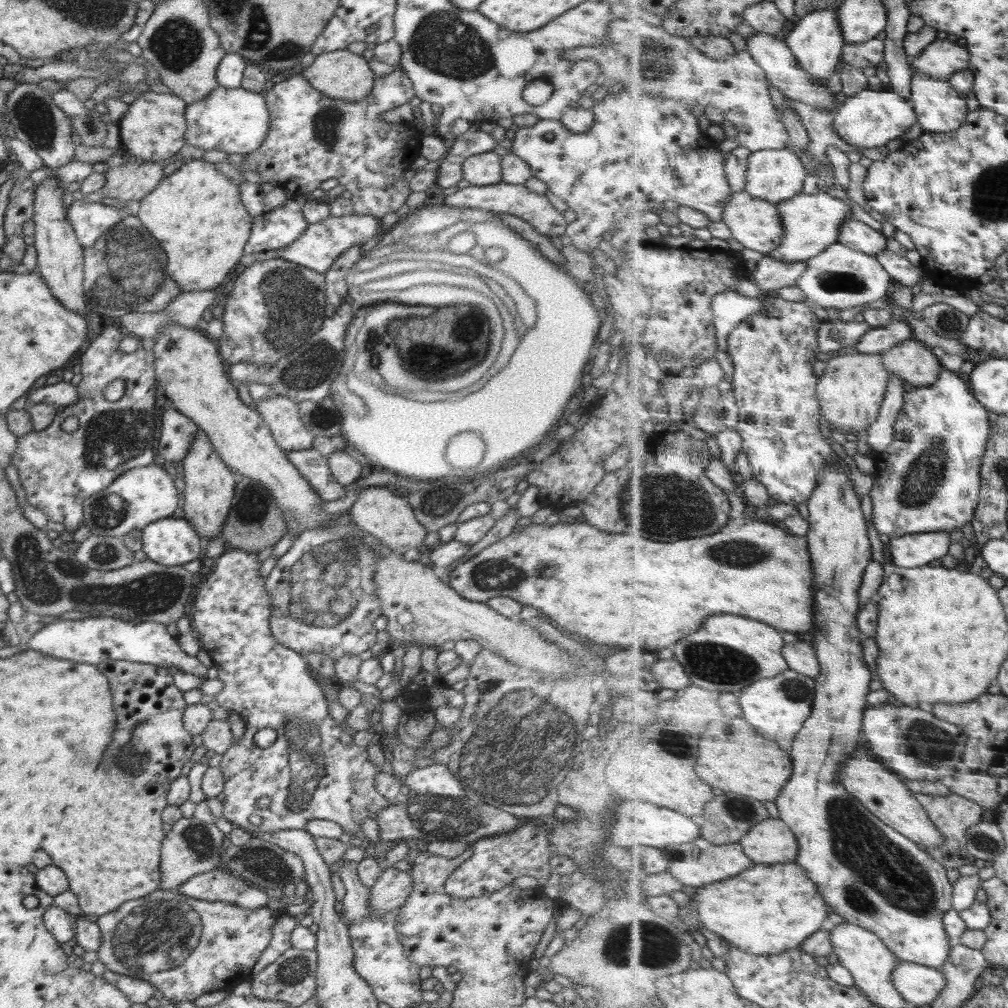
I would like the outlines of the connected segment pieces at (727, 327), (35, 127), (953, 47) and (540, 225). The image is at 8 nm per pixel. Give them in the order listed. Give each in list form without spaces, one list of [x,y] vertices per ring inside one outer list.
[[[727,290],[715,296],[717,335],[720,348],[729,352],[729,338],[736,327],[752,315],[765,309],[761,297],[743,296],[735,290]]]
[[[36,83],[18,84],[7,97],[6,106],[6,120],[14,127],[14,136],[29,144],[39,154],[43,166],[57,168],[71,161],[77,144],[71,118],[54,104],[51,92],[42,90]]]
[[[949,39],[931,44],[912,62],[915,74],[950,80],[957,72],[971,66],[972,53],[968,46],[961,46]]]
[[[504,181],[488,186],[470,185],[458,189],[457,192],[450,194],[450,196],[446,196],[443,202],[446,206],[482,208],[483,210],[490,210],[496,215],[500,213],[512,214],[526,220],[538,233],[547,235],[549,238],[552,236],[565,238],[566,228],[568,227],[564,215],[548,201],[545,195],[532,192],[524,185],[508,184]]]

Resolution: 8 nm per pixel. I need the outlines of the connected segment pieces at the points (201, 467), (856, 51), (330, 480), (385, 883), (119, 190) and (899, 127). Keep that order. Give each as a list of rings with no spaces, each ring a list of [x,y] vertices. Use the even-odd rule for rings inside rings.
[[[198,430],[188,455],[182,460],[184,481],[186,488],[183,491],[184,519],[186,519],[202,540],[221,537],[223,526],[227,521],[232,500],[236,489],[234,472],[224,462],[220,461],[216,448],[208,441],[204,430]]]
[[[875,38],[858,44],[847,44],[844,49],[844,64],[856,68],[878,67],[887,62],[887,44],[885,40]]]
[[[308,448],[308,450],[288,451],[285,455],[300,472],[300,476],[311,484],[310,488],[318,494],[323,503],[345,497],[345,487],[340,486],[341,484],[333,478],[327,457],[322,456],[318,450]]]
[[[387,866],[371,886],[370,907],[376,915],[398,910],[406,904],[405,900],[411,890],[413,890],[413,880],[409,872]]]
[[[162,161],[138,164],[128,162],[116,167],[103,166],[106,177],[101,193],[108,202],[121,205],[128,200],[141,201],[164,178]]]
[[[890,88],[880,92],[864,91],[857,98],[850,98],[842,105],[835,115],[837,133],[850,144],[858,148],[878,148],[886,146],[894,138],[900,138],[911,129],[918,130],[919,112],[914,102],[904,97],[900,98]]]

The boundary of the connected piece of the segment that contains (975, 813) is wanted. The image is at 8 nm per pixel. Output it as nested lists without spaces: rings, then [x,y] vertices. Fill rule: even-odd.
[[[951,792],[948,796],[935,796],[929,794],[916,794],[917,799],[927,808],[931,819],[935,821],[936,826],[947,836],[946,844],[940,848],[922,846],[926,852],[931,853],[936,860],[940,861],[948,870],[950,868],[962,868],[966,864],[973,864],[977,859],[976,856],[967,847],[969,840],[968,831],[980,822],[984,821],[983,805],[978,804],[975,800]]]

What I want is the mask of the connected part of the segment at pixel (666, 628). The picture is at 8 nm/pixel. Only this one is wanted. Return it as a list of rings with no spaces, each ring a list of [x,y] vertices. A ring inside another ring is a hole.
[[[735,518],[727,524],[720,532],[716,532],[714,536],[702,536],[698,540],[680,540],[680,542],[672,542],[672,544],[662,544],[656,540],[648,540],[644,536],[628,536],[628,534],[606,534],[599,528],[592,526],[586,522],[581,523],[555,523],[547,525],[531,524],[522,528],[520,531],[512,531],[508,536],[502,538],[490,546],[483,548],[482,551],[474,555],[464,564],[460,564],[450,574],[450,580],[447,584],[453,588],[460,596],[466,600],[485,603],[489,598],[495,596],[509,596],[528,606],[538,608],[540,612],[544,612],[548,618],[552,618],[558,626],[562,626],[564,630],[570,630],[574,634],[586,636],[592,642],[600,642],[600,644],[618,644],[618,646],[644,646],[654,650],[656,655],[668,655],[668,652],[656,652],[662,648],[668,648],[676,642],[680,642],[682,638],[698,632],[698,628],[704,624],[704,620],[712,614],[742,614],[756,620],[761,620],[778,627],[780,630],[792,633],[808,632],[815,628],[815,582],[816,571],[809,548],[809,539],[807,536],[798,536],[790,533],[783,526],[775,521],[751,518]]]

